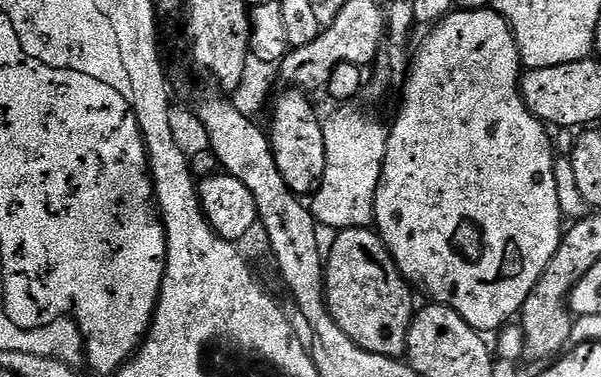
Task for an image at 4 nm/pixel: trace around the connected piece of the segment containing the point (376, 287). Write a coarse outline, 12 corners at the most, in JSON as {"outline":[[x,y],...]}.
{"outline":[[376,229],[336,231],[325,258],[335,324],[404,359],[414,291]]}

